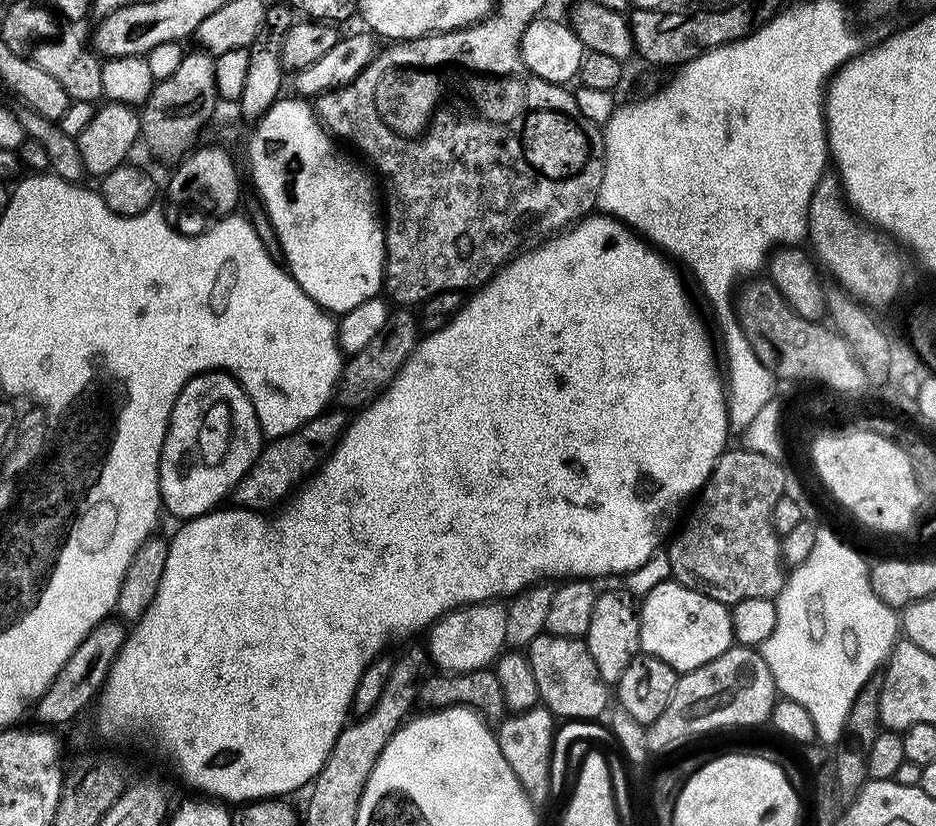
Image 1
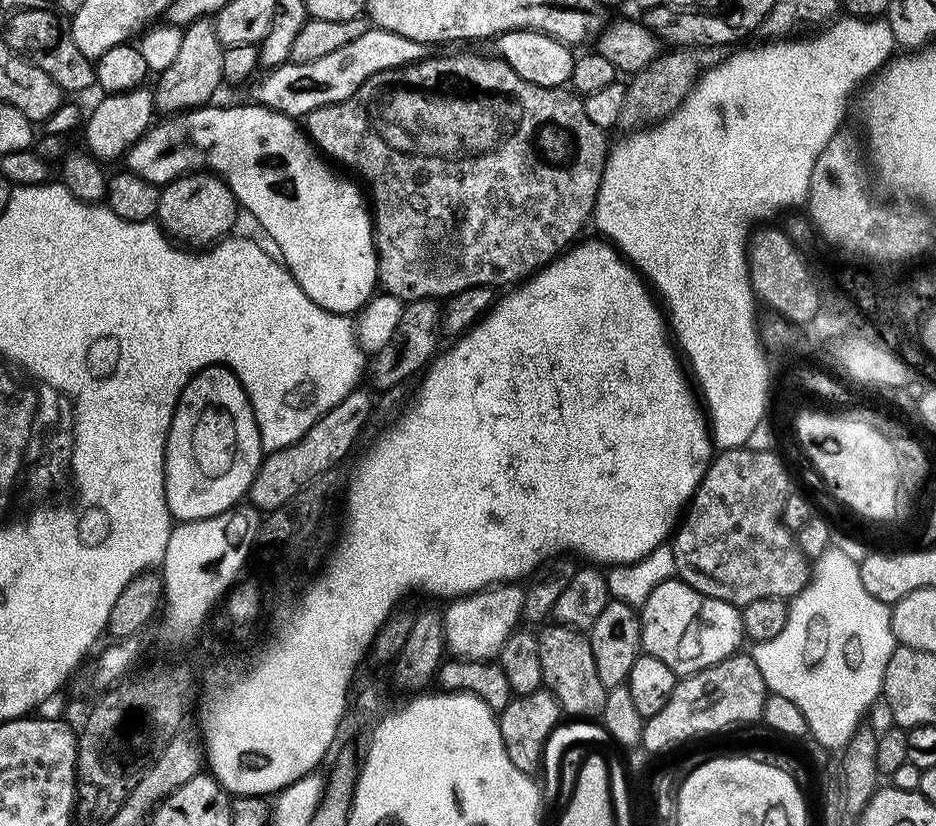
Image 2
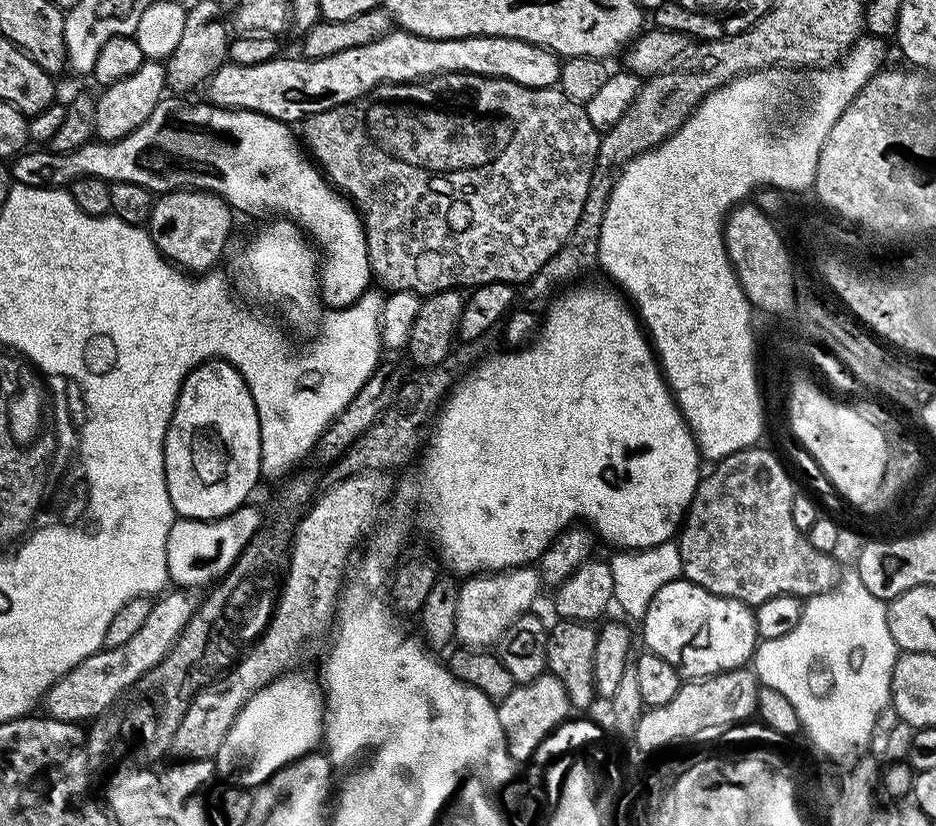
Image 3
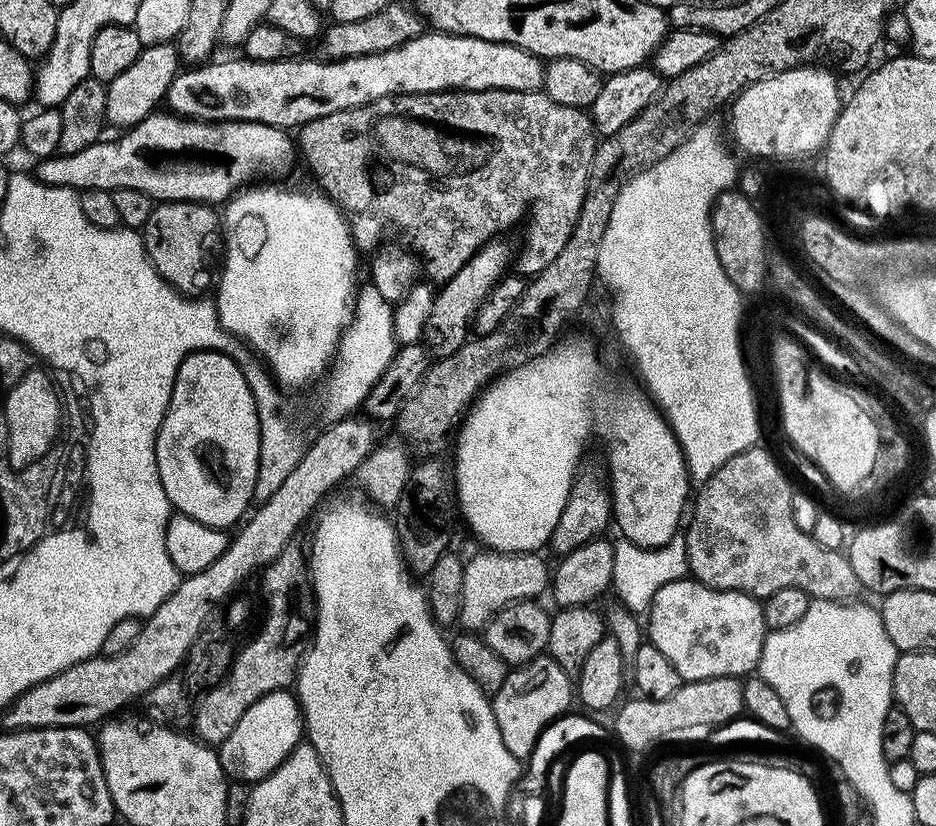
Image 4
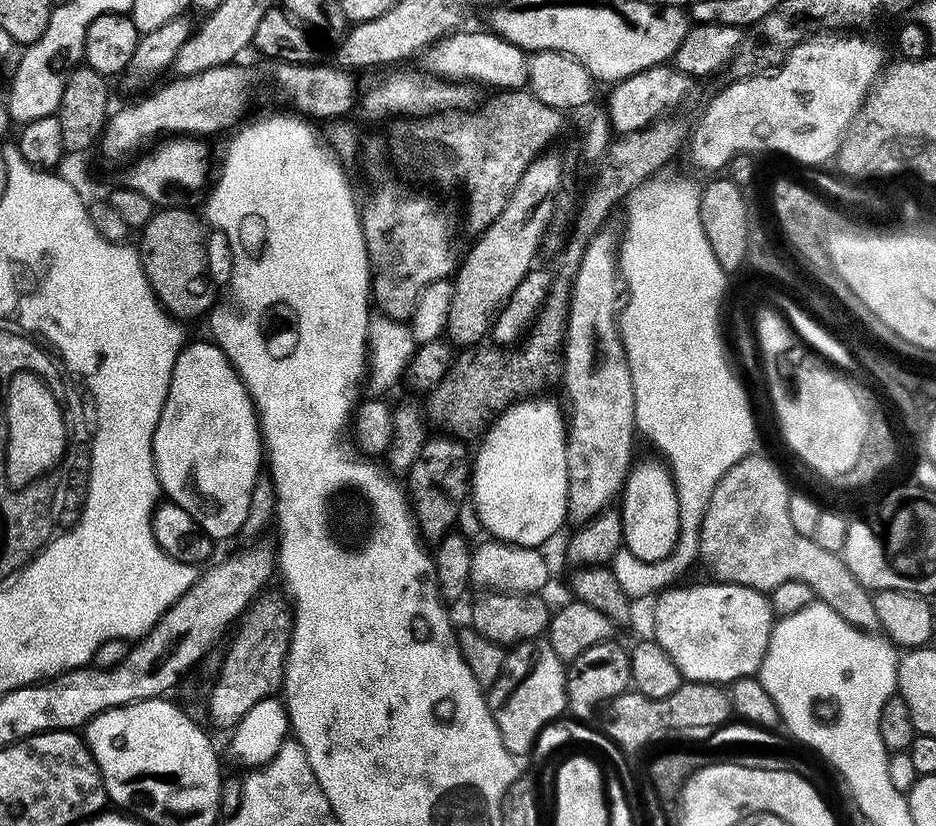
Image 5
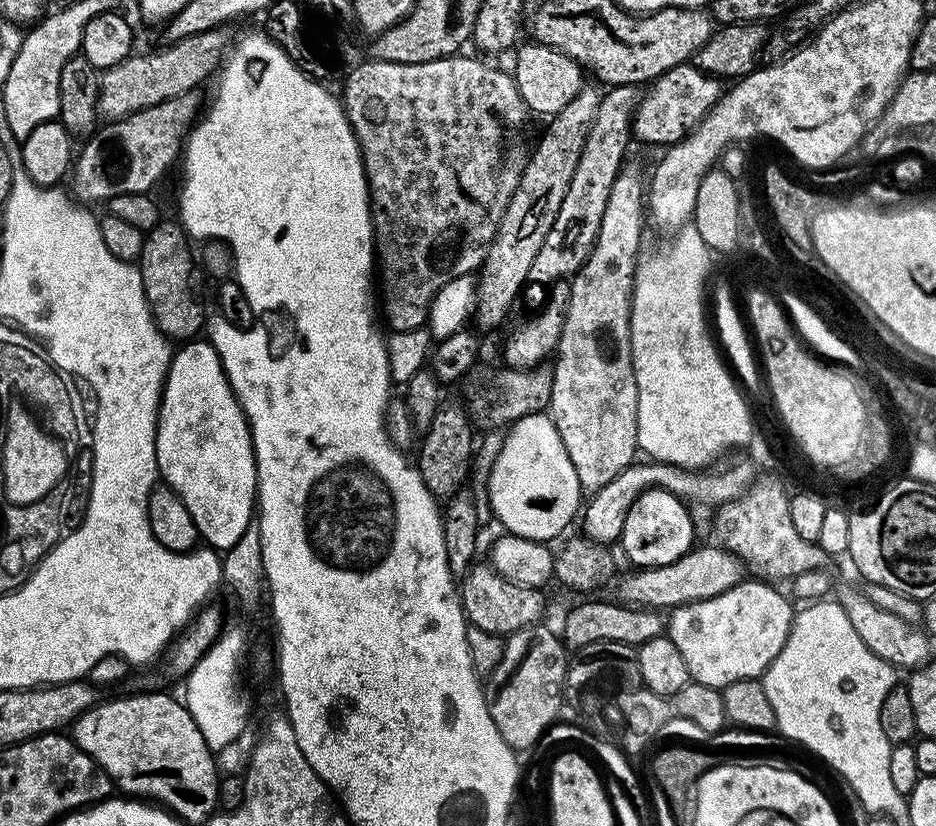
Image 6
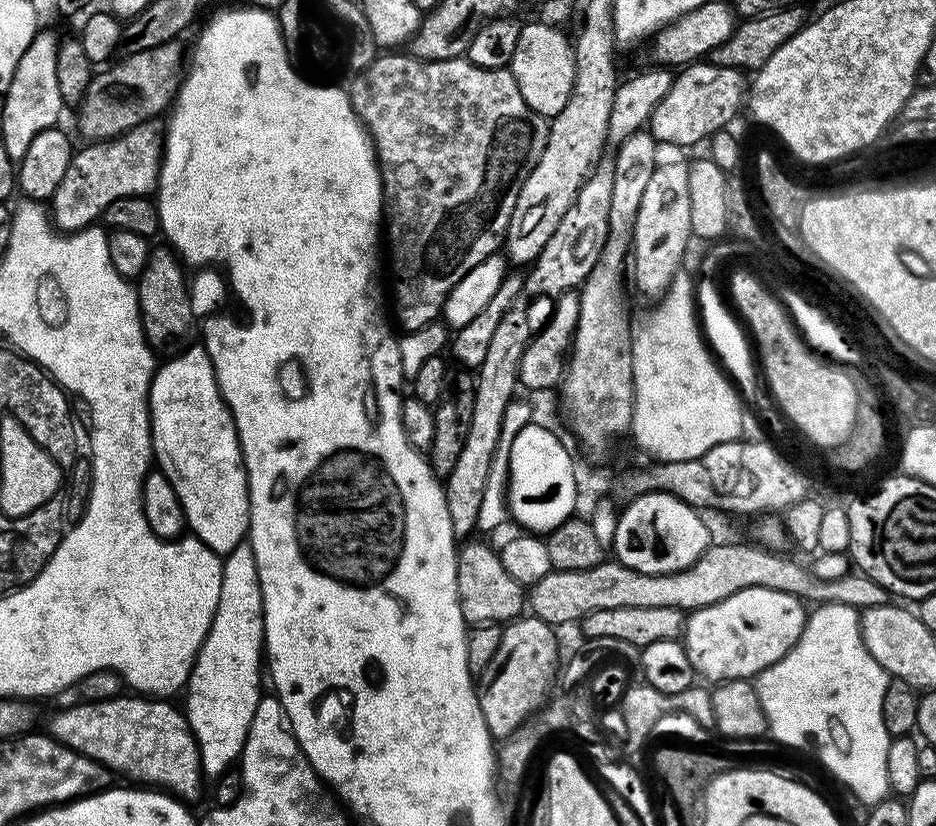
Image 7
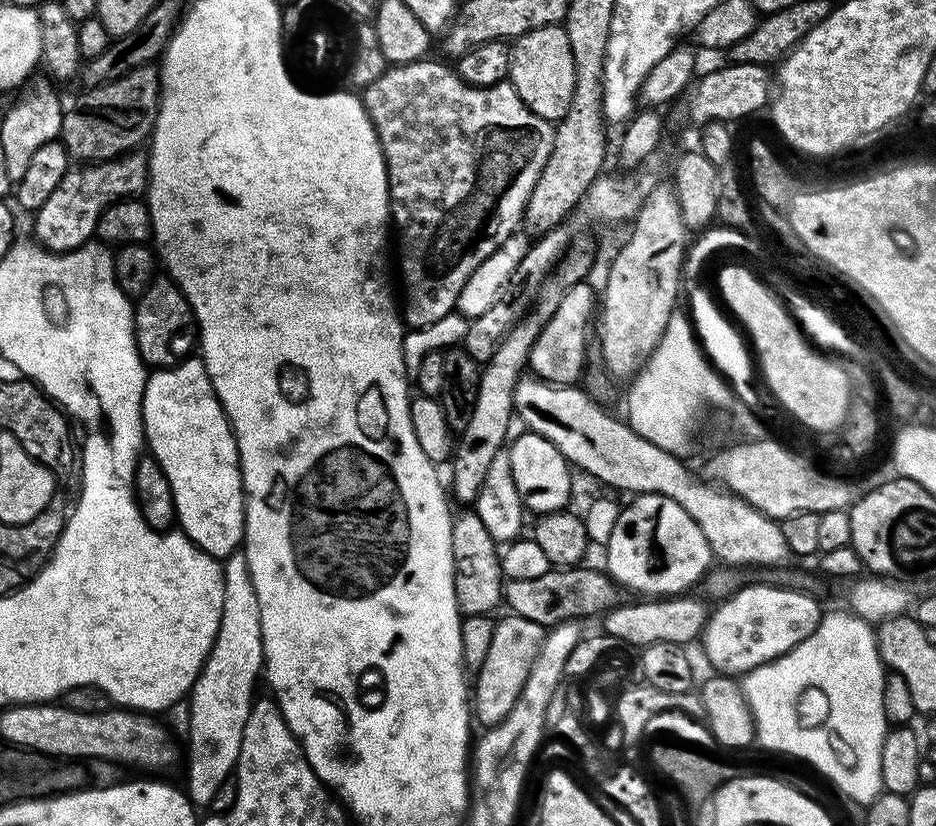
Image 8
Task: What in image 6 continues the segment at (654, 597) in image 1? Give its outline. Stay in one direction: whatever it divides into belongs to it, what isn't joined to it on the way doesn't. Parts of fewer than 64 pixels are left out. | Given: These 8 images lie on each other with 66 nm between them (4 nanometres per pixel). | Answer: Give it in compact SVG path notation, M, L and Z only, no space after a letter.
M748 578L726 590L721 596L703 600L701 604L694 604L691 607L671 609L666 620L666 632L672 637L674 646L682 650L682 658L686 658L689 677L695 683L723 690L730 682L754 679L756 675L767 672L776 655L784 648L794 619L793 601L787 595L784 597L776 588L779 587L763 579Z

